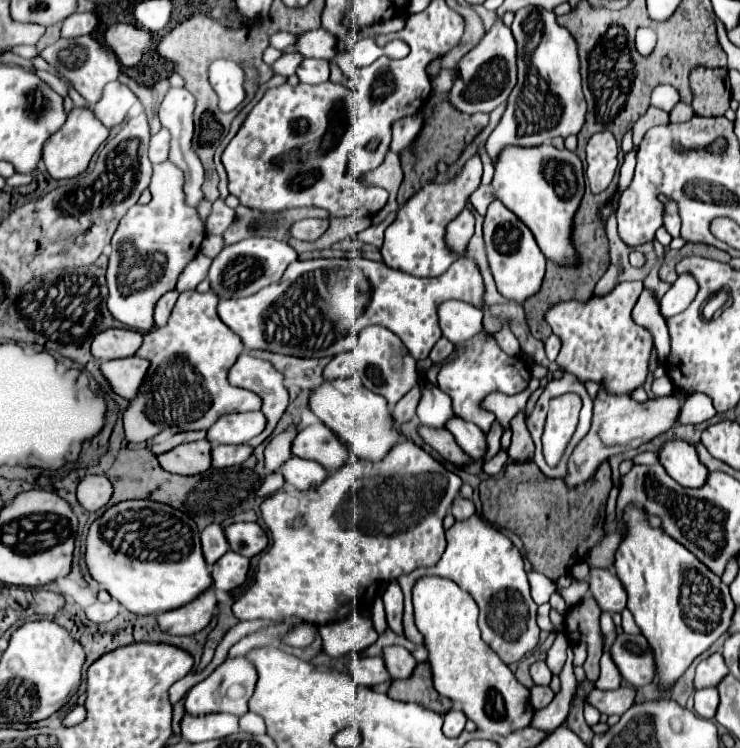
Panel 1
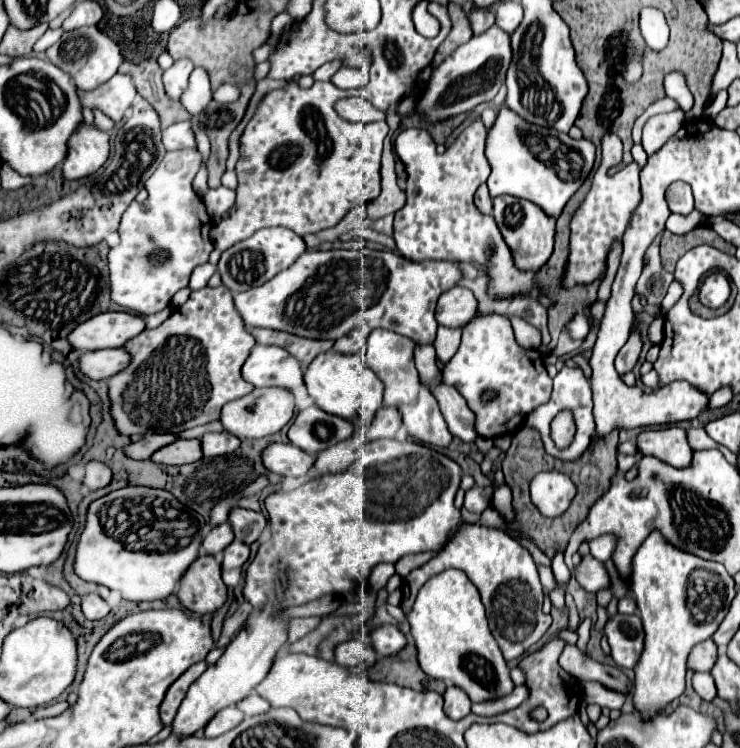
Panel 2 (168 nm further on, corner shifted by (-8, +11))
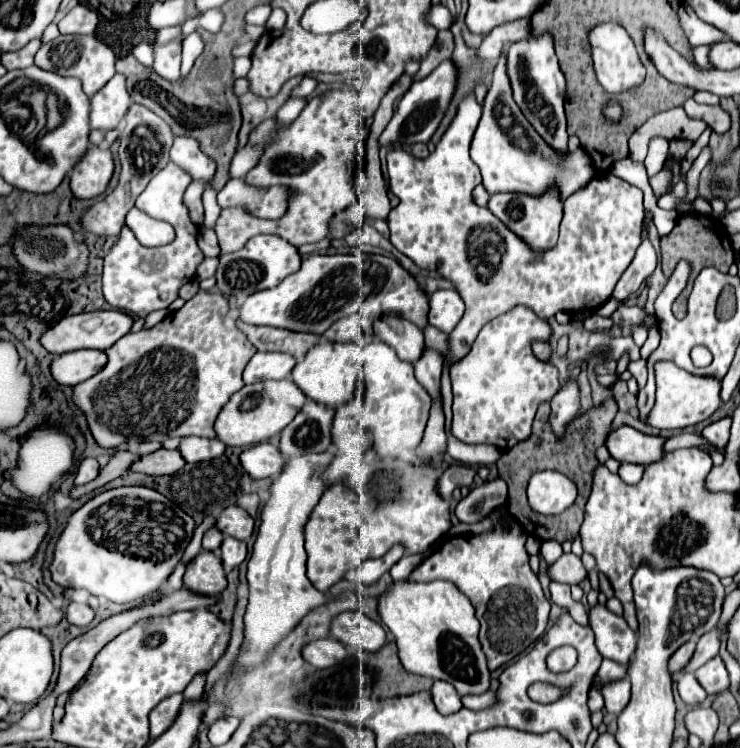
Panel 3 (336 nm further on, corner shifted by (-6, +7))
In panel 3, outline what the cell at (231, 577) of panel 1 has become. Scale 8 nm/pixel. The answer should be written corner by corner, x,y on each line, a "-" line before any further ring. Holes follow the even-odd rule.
228,536
224,538
220,550
222,550
222,562
224,562
226,570
232,570
232,568
240,566
246,560
246,554
248,554
248,548
246,548
244,540
228,538

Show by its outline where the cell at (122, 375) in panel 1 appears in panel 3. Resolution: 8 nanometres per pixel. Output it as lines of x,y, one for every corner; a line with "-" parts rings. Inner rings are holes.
74,350
56,356
50,364
50,372
58,384
76,386
94,376
104,364
106,356
100,350

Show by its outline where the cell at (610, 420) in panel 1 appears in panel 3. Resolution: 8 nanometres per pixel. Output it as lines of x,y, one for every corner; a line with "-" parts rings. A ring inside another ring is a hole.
671,361
655,365
656,400
648,424
660,430
678,430
708,420
720,406
720,380
714,376
694,376

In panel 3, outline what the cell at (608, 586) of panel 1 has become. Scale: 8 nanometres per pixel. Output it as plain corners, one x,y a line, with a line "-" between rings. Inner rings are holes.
564,552
554,564
550,564
546,568
548,578
554,582
564,582
564,584
580,584
588,574
580,562
578,556
574,556
572,552

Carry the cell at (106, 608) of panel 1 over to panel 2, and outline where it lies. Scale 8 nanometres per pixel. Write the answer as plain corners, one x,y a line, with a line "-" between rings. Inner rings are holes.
94,592
94,594
88,594
88,596
82,598
82,612
90,620
100,620
100,618
108,616
110,606
108,606
108,602
102,596
98,596

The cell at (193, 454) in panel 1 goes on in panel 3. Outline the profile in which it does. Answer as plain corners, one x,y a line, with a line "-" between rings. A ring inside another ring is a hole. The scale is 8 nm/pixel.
156,450
148,456
138,458
136,462
130,464
128,470
148,474
148,476
164,476
164,474
174,474
178,468
182,468
186,462
176,450

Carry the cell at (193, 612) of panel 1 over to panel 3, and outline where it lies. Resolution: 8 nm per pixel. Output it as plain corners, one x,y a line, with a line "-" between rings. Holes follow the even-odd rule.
202,550
192,562
186,564
184,584
192,588
192,592
218,596
226,588
226,574
222,568
222,560
214,552

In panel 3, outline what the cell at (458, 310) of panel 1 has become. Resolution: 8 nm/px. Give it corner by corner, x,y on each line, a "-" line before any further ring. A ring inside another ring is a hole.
436,290
430,294
428,324
438,328
440,332
452,332
462,314
464,302
460,300
460,296
456,296
456,290

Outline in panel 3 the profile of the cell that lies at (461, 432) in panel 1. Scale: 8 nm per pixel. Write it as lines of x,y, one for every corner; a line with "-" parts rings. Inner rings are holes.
424,348
422,356
414,362
414,374
418,382
428,390
432,398
440,396
440,374
442,374
444,358
440,352
432,348

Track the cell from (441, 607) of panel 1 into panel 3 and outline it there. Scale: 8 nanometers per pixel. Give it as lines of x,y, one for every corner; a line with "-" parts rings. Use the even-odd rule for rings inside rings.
448,580
392,582
378,596
382,624
396,638
398,656
408,672
450,682
460,696
484,694
490,686
486,656
478,642
478,620
468,598

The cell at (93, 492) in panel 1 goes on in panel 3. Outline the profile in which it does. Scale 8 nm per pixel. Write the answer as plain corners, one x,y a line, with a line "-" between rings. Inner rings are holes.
84,458
78,466
78,472
76,472
76,478
74,478
74,484
80,486
80,484
88,484
92,482
96,476
98,476
98,462
94,458

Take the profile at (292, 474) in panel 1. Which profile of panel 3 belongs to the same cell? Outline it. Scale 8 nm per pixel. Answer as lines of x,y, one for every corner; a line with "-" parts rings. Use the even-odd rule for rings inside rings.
260,442
244,450
238,460
250,478
272,478
276,472
280,472
280,464
284,462
278,448
270,442

